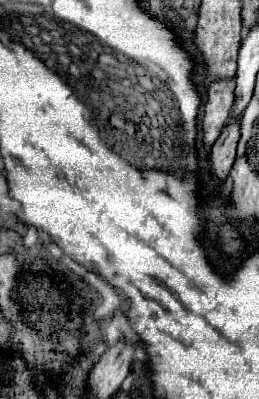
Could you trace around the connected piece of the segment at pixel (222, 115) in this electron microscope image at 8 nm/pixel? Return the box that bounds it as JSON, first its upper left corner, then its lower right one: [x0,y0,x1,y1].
[202,78,236,148]

